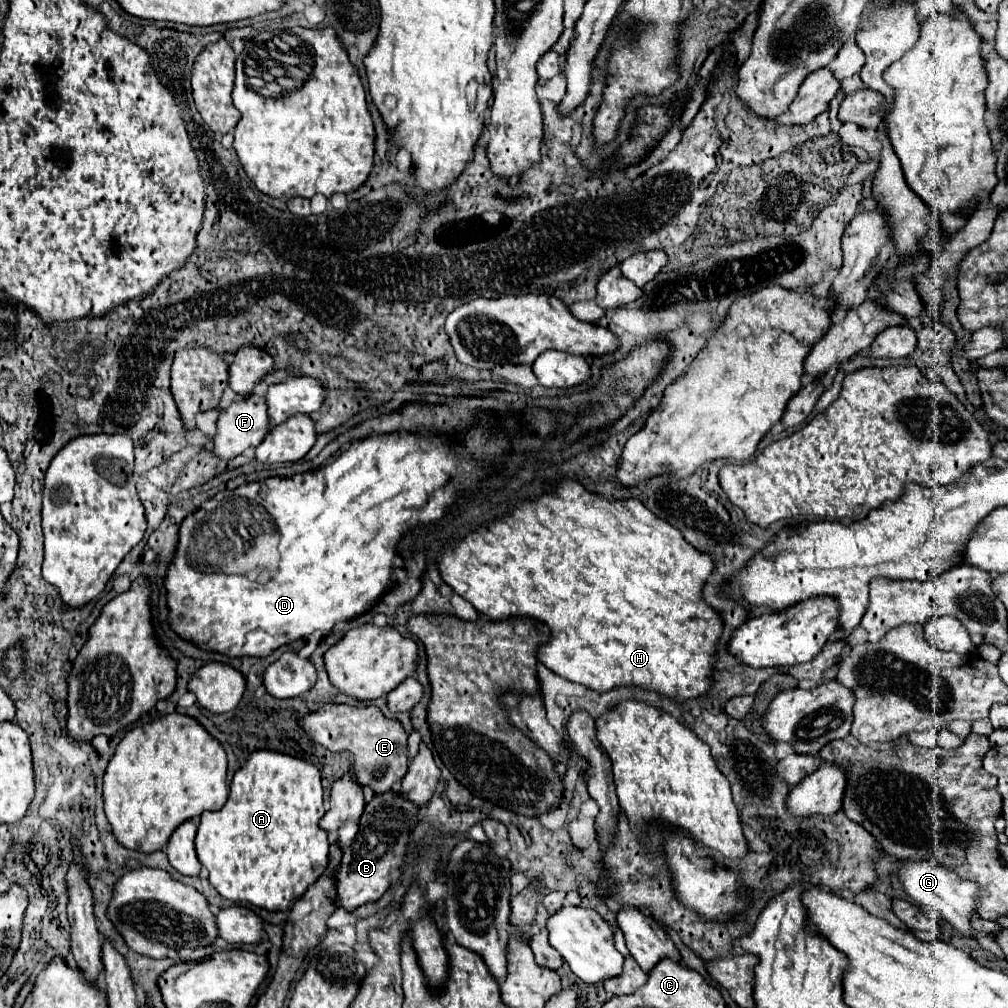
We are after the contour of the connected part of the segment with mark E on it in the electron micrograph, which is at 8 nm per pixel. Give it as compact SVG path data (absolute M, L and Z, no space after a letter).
M325 705L299 719L307 737L323 745L331 753L351 753L353 777L359 785L367 785L375 795L389 791L407 773L407 733L399 721L387 719L379 707L351 707L351 705Z

